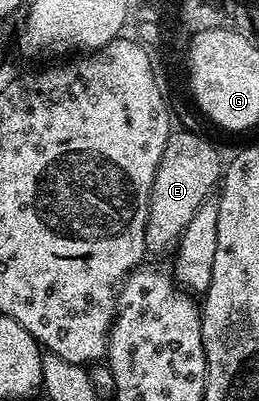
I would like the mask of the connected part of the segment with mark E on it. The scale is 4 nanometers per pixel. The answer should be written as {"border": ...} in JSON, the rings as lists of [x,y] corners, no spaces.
{"border":[[[173,132],[162,151],[150,191],[145,250],[149,254],[175,250],[176,242],[180,240],[182,231],[186,231],[190,219],[194,219],[198,207],[202,207],[206,198],[213,196],[221,181],[222,161],[220,165],[219,151],[196,133]]]}

